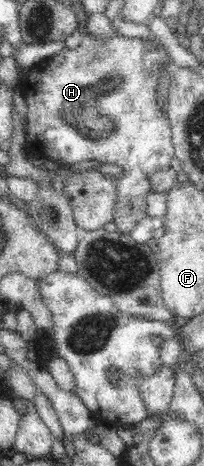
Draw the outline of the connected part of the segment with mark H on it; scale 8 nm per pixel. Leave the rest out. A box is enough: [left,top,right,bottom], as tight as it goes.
[17,34,175,234]

